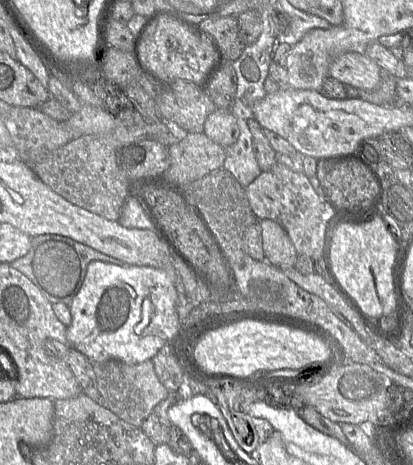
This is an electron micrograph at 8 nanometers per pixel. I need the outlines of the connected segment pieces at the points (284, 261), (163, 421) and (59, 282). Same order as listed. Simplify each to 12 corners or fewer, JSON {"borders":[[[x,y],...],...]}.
{"borders":[[[259,223],[265,260],[282,271],[298,254],[285,229]],[[170,393],[140,428],[155,446],[168,444],[168,410],[179,400]],[[32,237],[9,263],[51,304],[70,305],[94,260],[129,265],[71,238]]]}

